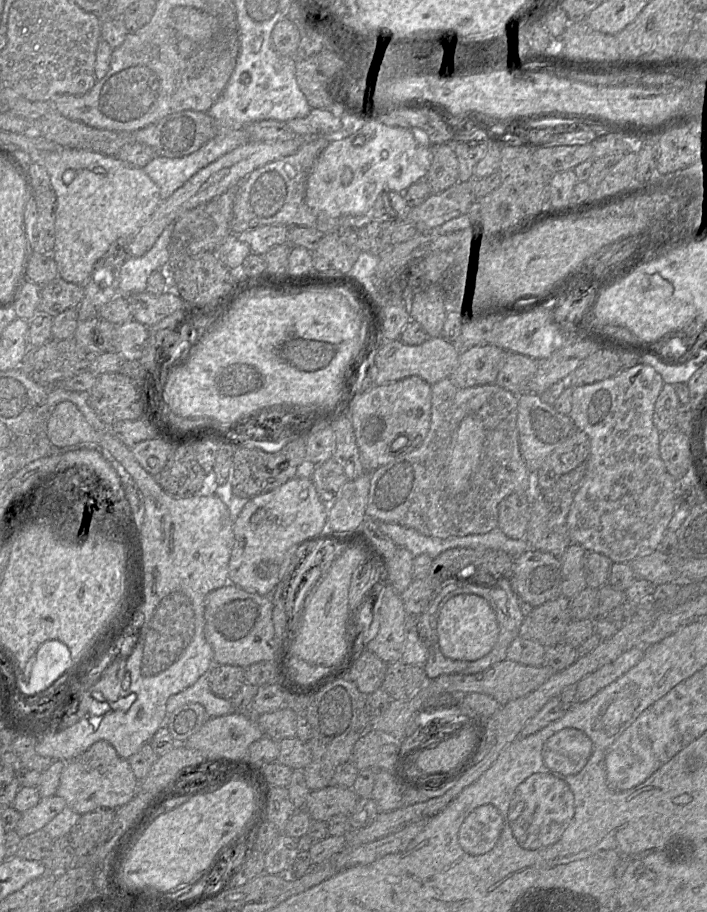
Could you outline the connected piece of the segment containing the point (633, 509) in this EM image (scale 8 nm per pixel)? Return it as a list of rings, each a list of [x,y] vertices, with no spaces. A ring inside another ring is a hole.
[[[638,363],[615,376],[573,389],[569,416],[576,428],[588,436],[590,455],[586,475],[567,516],[567,528],[572,543],[604,554],[614,563],[631,562],[658,550],[682,499],[681,484],[668,473],[661,457],[661,433],[653,421],[655,403],[663,385],[661,375],[652,366]]]

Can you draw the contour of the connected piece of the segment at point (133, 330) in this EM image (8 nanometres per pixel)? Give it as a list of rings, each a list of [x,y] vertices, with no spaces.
[[[131,320],[116,325],[114,332],[114,351],[126,360],[139,360],[149,345],[150,329]]]

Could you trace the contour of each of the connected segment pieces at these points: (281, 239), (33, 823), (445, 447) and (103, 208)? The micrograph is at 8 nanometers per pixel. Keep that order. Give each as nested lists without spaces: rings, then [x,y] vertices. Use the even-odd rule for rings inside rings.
[[[282,225],[261,226],[238,235],[253,254],[264,256],[271,248],[286,244],[289,227]]]
[[[58,795],[41,798],[34,807],[22,813],[14,830],[21,838],[42,830],[46,824],[66,807],[65,800]]]
[[[449,378],[431,385],[431,421],[425,439],[412,451],[401,453],[389,463],[370,473],[366,517],[413,528],[423,535],[437,538],[485,534],[498,527],[499,504],[514,492],[530,493],[532,474],[528,470],[519,446],[517,429],[518,395],[496,385],[457,387]],[[475,416],[482,424],[484,440],[481,455],[467,490],[453,493],[447,485],[447,473],[455,434],[462,421]]]
[[[59,147],[56,150],[48,150],[48,151],[51,152],[41,152],[40,159],[34,162],[41,163],[48,171],[48,174],[51,179],[51,188],[54,190],[57,197],[56,219],[55,219],[55,245],[51,255],[56,261],[59,277],[61,277],[63,280],[69,283],[74,283],[77,285],[85,285],[85,283],[88,281],[93,271],[95,270],[95,264],[100,259],[103,258],[103,256],[107,253],[112,243],[114,243],[120,237],[133,237],[148,222],[148,220],[154,213],[155,209],[162,201],[160,197],[159,187],[146,174],[143,168],[130,167],[116,156],[109,156],[91,150],[72,149],[66,147]]]

